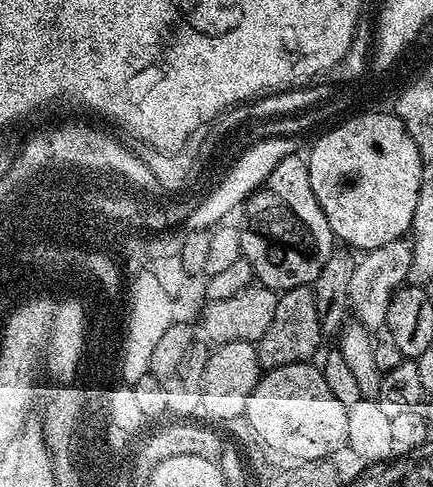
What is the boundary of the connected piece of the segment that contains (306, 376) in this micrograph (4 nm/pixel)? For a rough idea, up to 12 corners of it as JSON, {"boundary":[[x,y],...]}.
{"boundary":[[311,362],[264,371],[245,421],[291,462],[325,458],[348,409]]}

